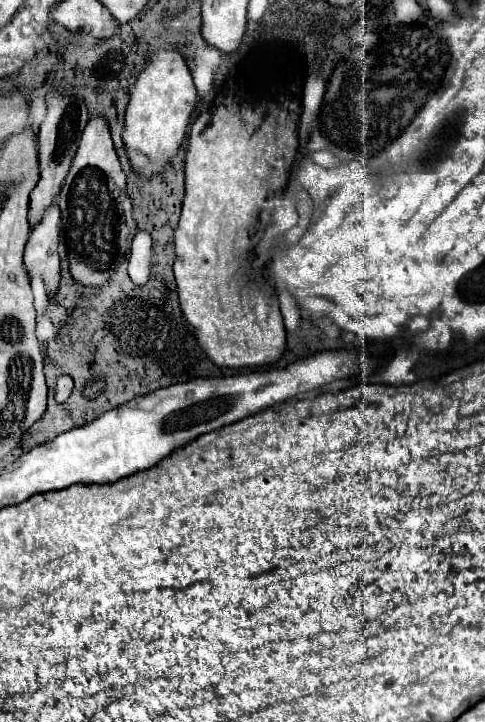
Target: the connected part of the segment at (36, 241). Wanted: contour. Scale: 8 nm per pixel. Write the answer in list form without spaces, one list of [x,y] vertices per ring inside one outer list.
[[[52,202],[44,212],[42,220],[34,226],[24,252],[24,262],[30,276],[34,274],[44,276],[48,296],[52,296],[58,290],[60,278],[60,254],[58,254],[60,220],[62,220],[60,206],[58,202]]]

